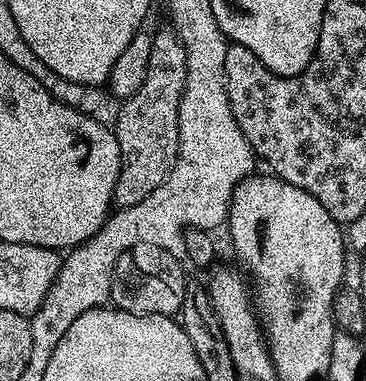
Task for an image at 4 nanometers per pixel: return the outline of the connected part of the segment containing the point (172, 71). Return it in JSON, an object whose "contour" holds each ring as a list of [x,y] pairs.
{"contour":[[[171,27],[152,34],[151,60],[147,63],[147,79],[135,95],[120,102],[115,132],[121,152],[119,183],[113,192],[114,202],[124,207],[147,199],[155,187],[169,178],[179,151],[179,103],[187,83],[187,51],[179,35]]]}

